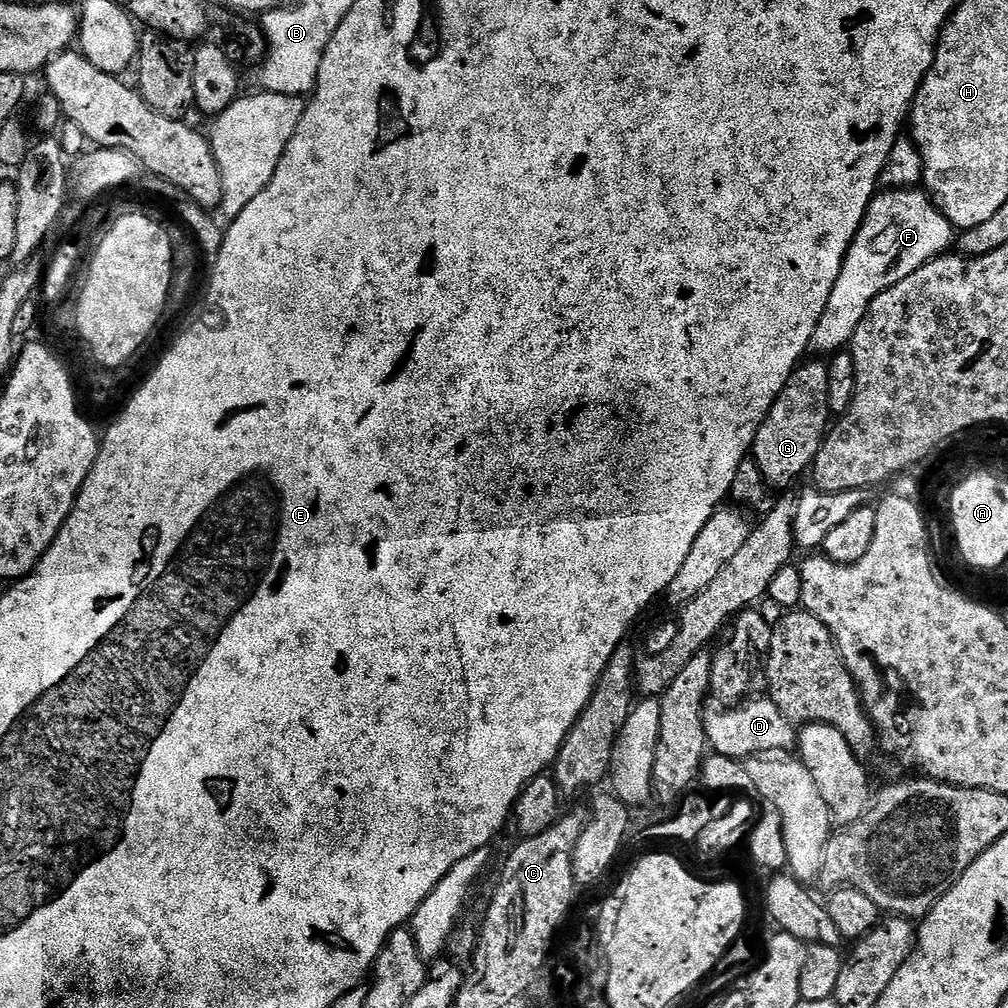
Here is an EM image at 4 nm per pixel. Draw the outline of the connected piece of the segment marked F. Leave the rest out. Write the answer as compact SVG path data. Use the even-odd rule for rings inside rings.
M919 187L910 188L894 188L891 190L881 191L879 194L873 196L868 212L864 215L864 225L858 230L858 234L854 238L854 242L848 248L846 258L842 262L842 270L838 274L838 282L834 282L834 290L830 290L830 302L826 302L826 310L822 310L822 318L818 318L818 326L814 330L814 338L812 339L810 348L814 353L828 352L827 354L835 354L841 350L847 349L852 343L854 338L854 330L858 330L858 322L862 322L862 318L866 318L866 310L870 310L870 302L874 302L874 298L878 298L878 294L882 294L886 290L890 290L890 286L894 286L898 282L902 282L902 278L910 278L910 274L914 274L914 270L918 270L929 260L936 259L937 256L945 255L949 251L948 248L953 247L954 229L952 223L949 222L944 215L940 212L940 207L936 201L928 195L927 191L921 190Z

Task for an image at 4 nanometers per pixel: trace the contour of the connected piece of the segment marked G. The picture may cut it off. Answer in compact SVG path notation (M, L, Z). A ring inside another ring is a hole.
M824 362L808 363L801 363L786 382L752 444L751 459L755 460L758 470L762 470L762 478L772 490L791 489L788 487L811 469L824 437L830 431L828 366Z

